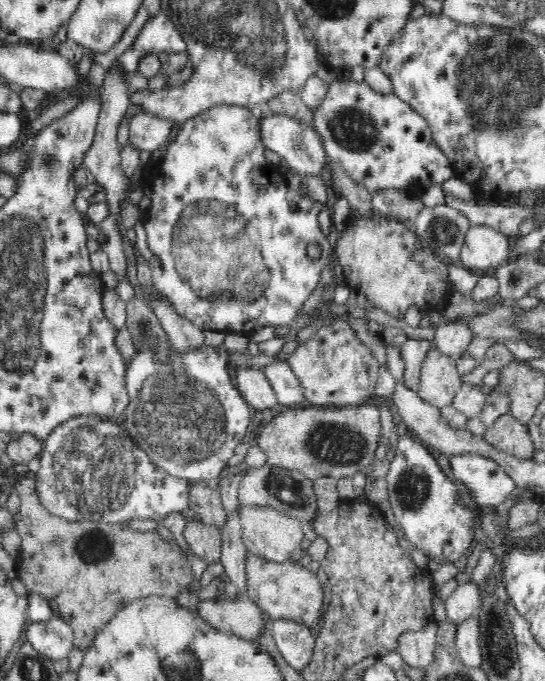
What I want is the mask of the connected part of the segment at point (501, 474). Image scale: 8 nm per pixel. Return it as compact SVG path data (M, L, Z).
M476 451L450 457L454 477L461 486L471 490L476 507L498 506L514 492L515 481L493 459Z

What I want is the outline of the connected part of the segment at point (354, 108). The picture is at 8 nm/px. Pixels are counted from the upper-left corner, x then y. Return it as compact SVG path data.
M351 80L333 81L327 84L326 94L324 94L320 104L313 111L314 113L314 124L313 126L322 135L323 143L330 161L338 166L342 167L356 182L363 184L366 188L369 188L373 193L378 190L386 188L401 188L409 191L415 184L423 184L424 186L429 185L440 185L445 180L453 176L453 168L450 159L446 156L446 153L438 146L436 139L434 138L432 129L428 124L419 116L412 108L396 95L391 93L377 93L366 83L366 81L356 82Z

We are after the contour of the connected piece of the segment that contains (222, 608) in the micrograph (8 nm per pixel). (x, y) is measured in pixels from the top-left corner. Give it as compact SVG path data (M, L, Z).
M233 599L230 602L206 600L199 602L196 612L215 629L249 640L258 634L264 622L261 608L249 600L238 603Z

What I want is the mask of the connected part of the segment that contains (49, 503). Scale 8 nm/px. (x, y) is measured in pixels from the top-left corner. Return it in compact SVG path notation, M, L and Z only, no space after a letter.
M82 415L76 419L70 419L63 422L60 426L53 428L52 432L47 434L42 454L39 456L40 470L36 474L35 495L38 496L40 504L48 513L62 518L66 522L76 523L78 521L104 521L109 524L127 524L131 520L154 520L161 522L168 514L172 512L181 512L189 504L189 492L191 483L185 479L176 478L162 471L158 466L152 463L148 454L134 446L134 440L123 430L123 426L114 422L111 418L101 418L94 415Z

